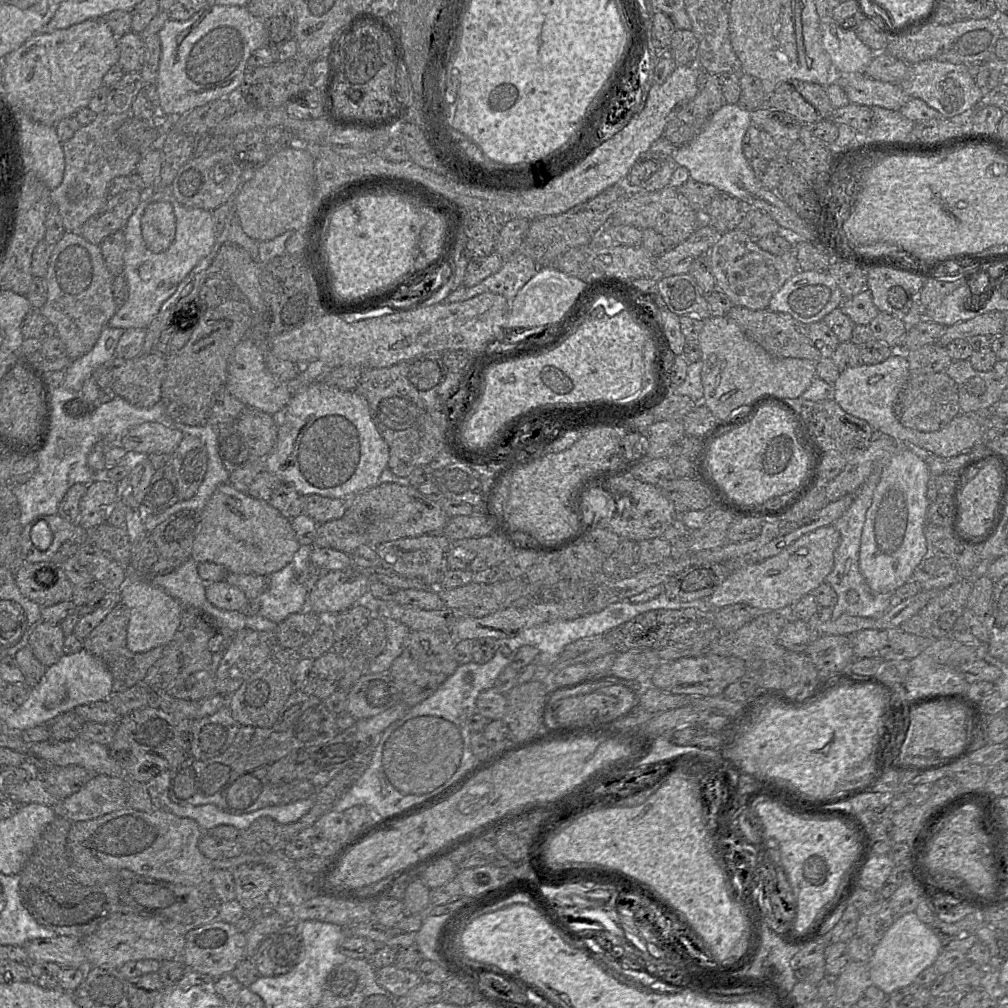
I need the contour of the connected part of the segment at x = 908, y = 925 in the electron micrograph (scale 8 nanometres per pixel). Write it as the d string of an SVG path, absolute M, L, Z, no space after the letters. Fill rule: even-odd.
M915 912L896 917L882 939L873 947L872 957L868 961L871 984L885 994L910 985L923 970L933 966L941 951L942 940Z

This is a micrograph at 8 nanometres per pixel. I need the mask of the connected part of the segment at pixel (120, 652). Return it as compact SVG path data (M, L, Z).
M120 602L83 640L79 639L73 633L66 635L64 638L64 654L74 654L85 649L105 663L113 676L112 694L121 693L134 685L141 683L148 670L161 658L163 654L164 647L161 646L143 653L134 653L128 649L127 628L129 617L130 613L128 608Z

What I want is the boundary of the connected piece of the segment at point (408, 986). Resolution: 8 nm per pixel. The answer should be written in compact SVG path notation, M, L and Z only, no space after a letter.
M396 965L376 969L378 983L398 998L403 998L422 983L416 970L406 970Z

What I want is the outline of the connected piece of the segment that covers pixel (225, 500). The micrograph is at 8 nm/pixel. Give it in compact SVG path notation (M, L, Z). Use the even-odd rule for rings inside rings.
M227 482L217 487L200 513L200 527L193 542L190 558L197 563L218 564L224 567L228 574L269 576L294 562L302 554L302 546L297 540L290 519L284 517L269 502L253 498Z

